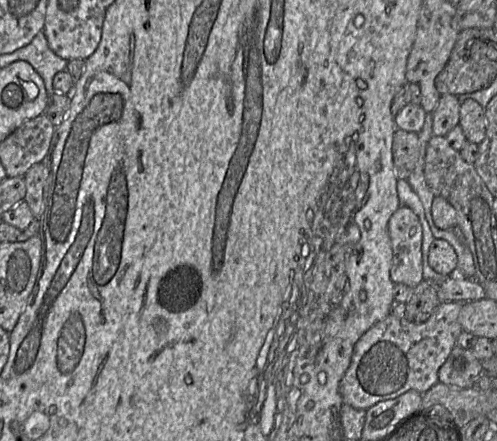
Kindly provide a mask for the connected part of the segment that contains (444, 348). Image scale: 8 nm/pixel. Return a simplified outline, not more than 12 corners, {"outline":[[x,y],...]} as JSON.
{"outline":[[465,302],[413,323],[389,314],[354,346],[339,385],[367,410],[424,394],[463,331]]}

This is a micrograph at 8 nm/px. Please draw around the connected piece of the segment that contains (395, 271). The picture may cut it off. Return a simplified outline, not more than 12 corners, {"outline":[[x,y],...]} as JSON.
{"outline":[[400,205],[388,221],[390,278],[415,288],[423,280],[418,216]]}

